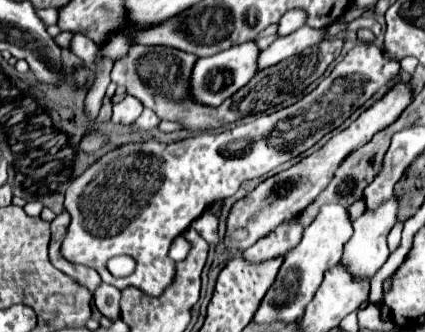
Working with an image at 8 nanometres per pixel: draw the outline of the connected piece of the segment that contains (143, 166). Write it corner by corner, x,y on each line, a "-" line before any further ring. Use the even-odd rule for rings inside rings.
357,43
341,63
323,79
309,95
297,101
291,107
285,107
269,117
259,117
251,123
237,125
235,129
223,131
219,135
195,135
175,143
127,143
107,155
103,155
95,165
87,169
81,177
77,177
67,193
65,193
65,209
71,215
69,233
63,241
61,253
67,261
87,265
95,269
103,283
115,285
119,289
127,285
135,285
147,295
161,295
163,289
173,281
175,275
175,261
167,255
171,241
181,235
189,225
217,199
231,197
239,185
247,179
261,177
275,169
277,165
297,157
299,153
313,147
319,139
323,139
329,131
337,129
357,107
369,101
383,85
397,79
401,65
395,61
385,61
383,51
375,43
-
267,141
301,141
293,149
277,149
-
113,255
131,255
137,261
137,269
129,277
113,277
107,269
107,261

